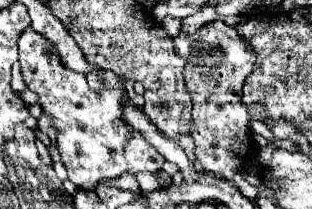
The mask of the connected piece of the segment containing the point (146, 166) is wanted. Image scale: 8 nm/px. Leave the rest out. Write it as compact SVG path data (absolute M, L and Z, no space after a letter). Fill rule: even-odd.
M27 28L21 38L19 38L19 62L21 62L21 72L25 78L25 86L39 96L37 104L41 110L53 118L53 128L57 130L57 144L59 144L59 154L61 162L65 164L69 172L69 180L83 190L95 190L101 180L111 180L119 178L121 174L139 174L139 172L161 172L161 166L165 158L151 146L147 140L137 132L135 128L129 128L129 124L123 118L123 100L127 98L127 92L123 88L101 88L99 92L91 90L87 86L87 80L83 74L69 70L63 62L59 52L55 50L53 42L47 40L45 36L37 34L33 28Z

